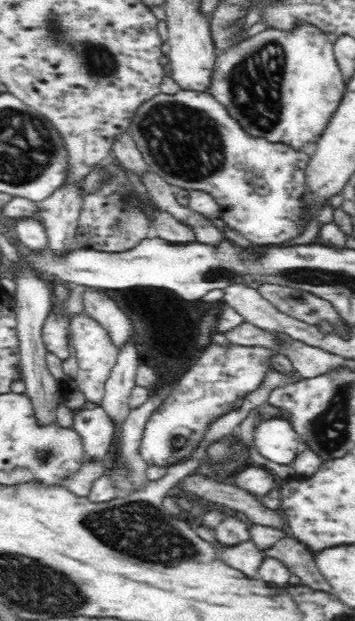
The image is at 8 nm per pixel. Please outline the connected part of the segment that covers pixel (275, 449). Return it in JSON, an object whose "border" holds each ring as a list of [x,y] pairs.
{"border":[[[285,417],[262,422],[254,432],[257,451],[278,464],[289,464],[297,455],[302,437]]]}

